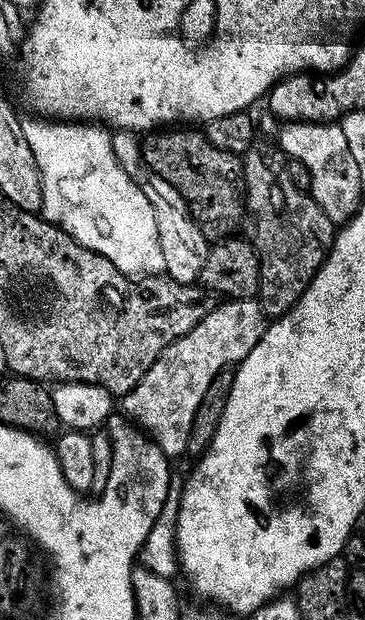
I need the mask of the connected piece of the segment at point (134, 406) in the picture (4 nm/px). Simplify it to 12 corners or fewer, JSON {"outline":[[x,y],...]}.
{"outline":[[226,299],[120,397],[166,458],[188,453],[211,380],[269,325]]}

